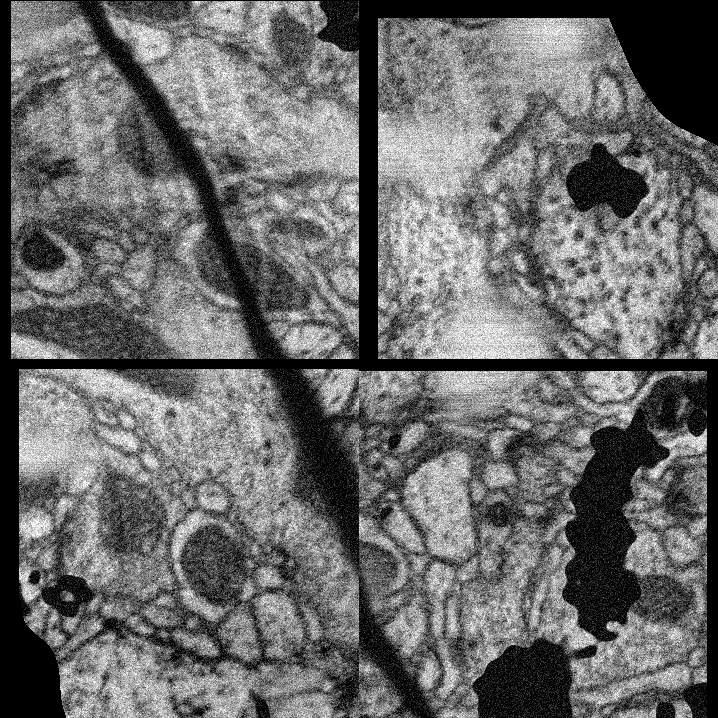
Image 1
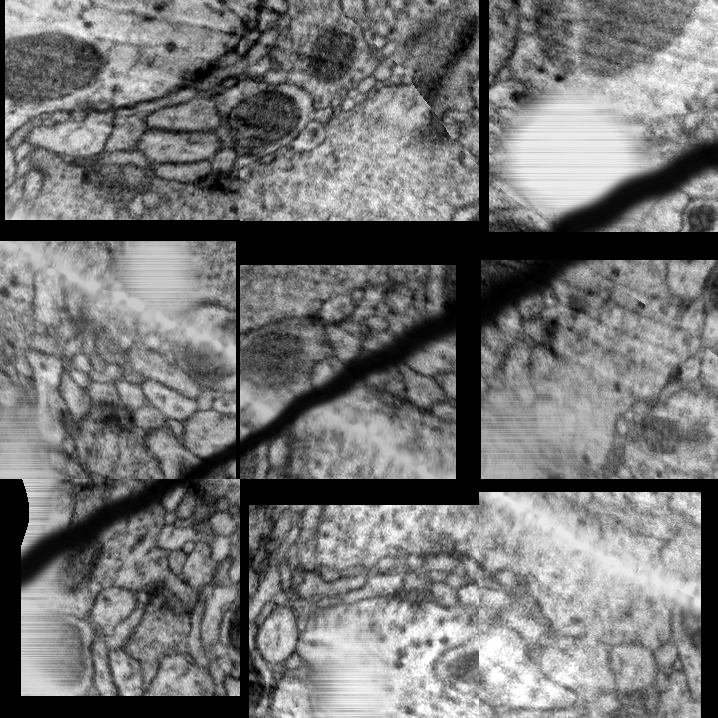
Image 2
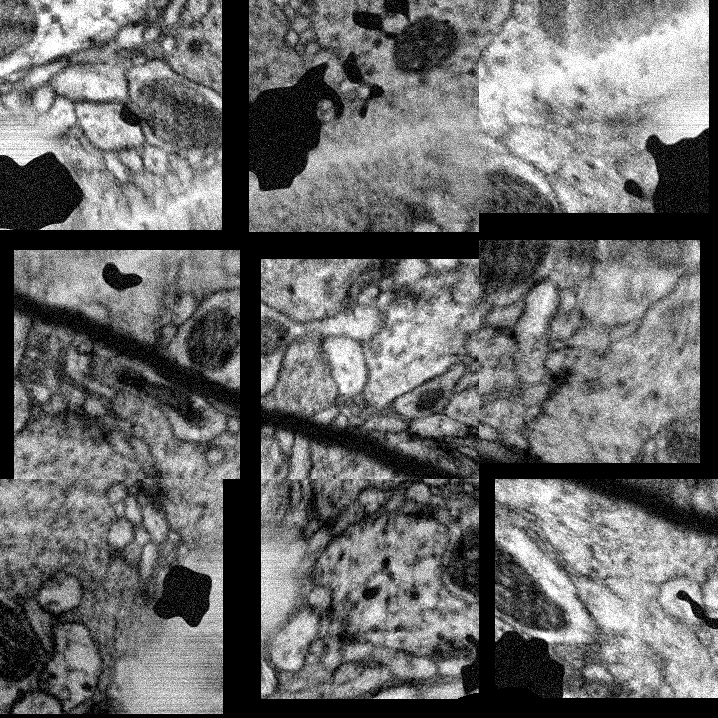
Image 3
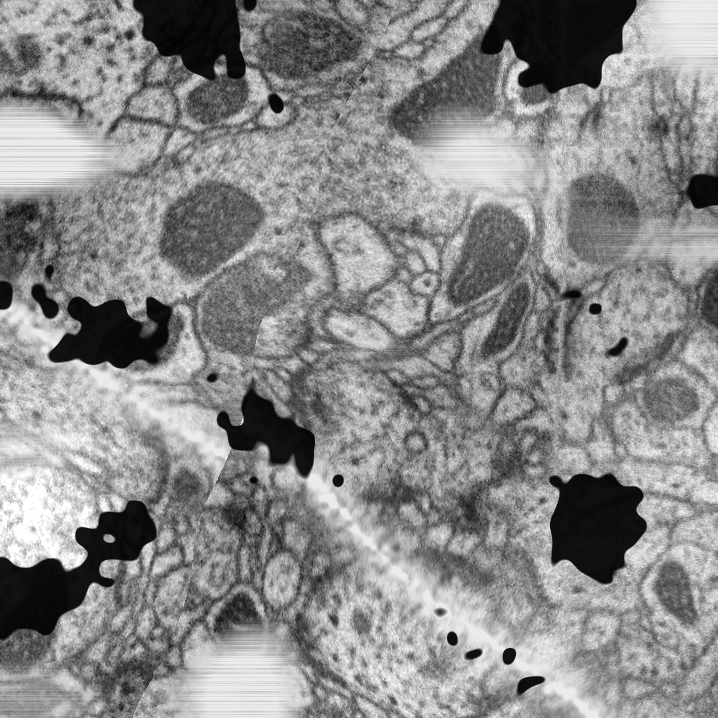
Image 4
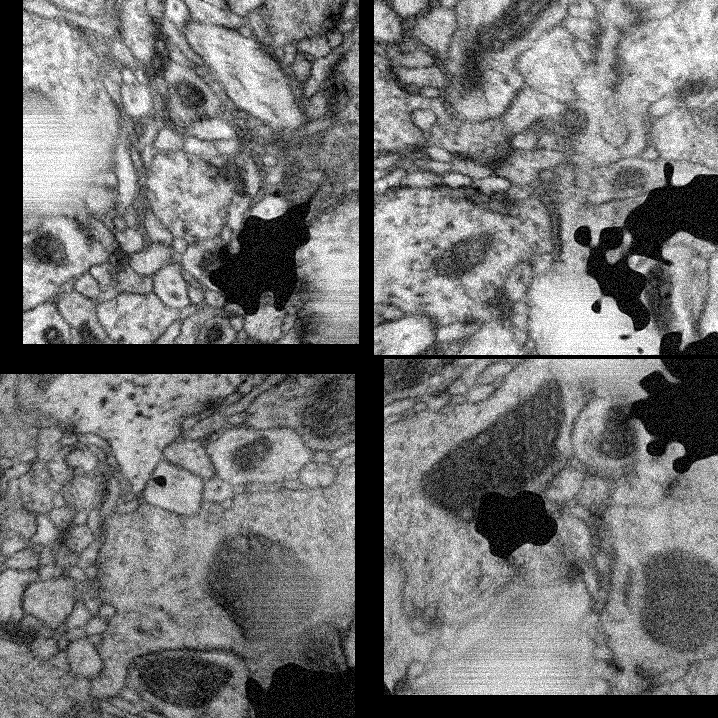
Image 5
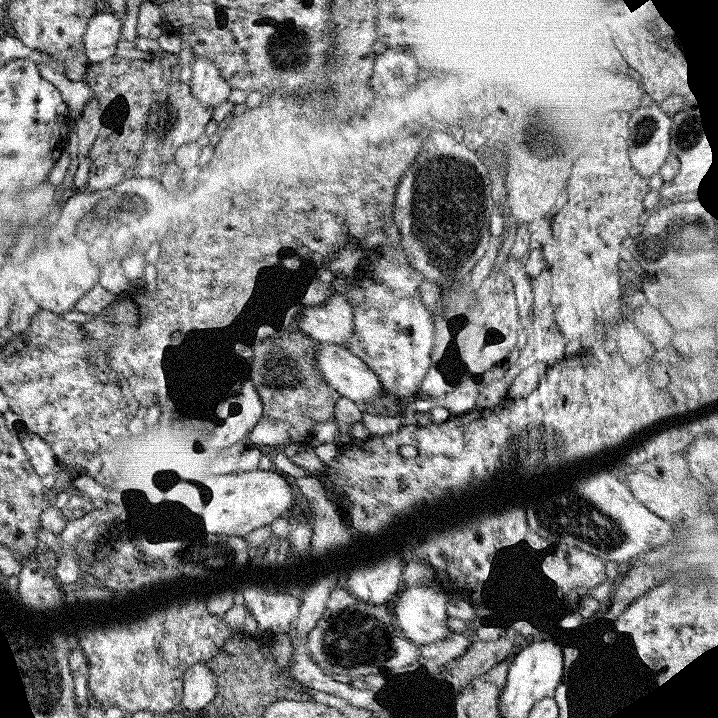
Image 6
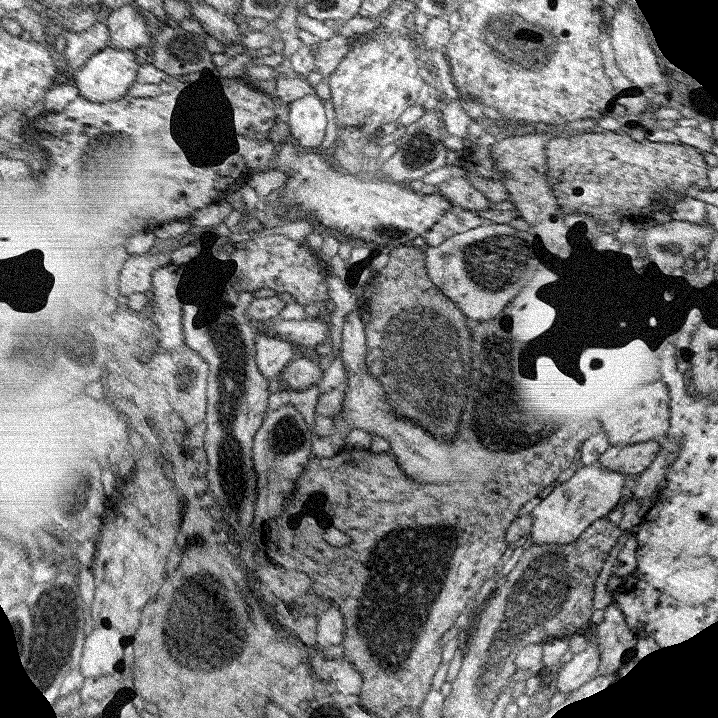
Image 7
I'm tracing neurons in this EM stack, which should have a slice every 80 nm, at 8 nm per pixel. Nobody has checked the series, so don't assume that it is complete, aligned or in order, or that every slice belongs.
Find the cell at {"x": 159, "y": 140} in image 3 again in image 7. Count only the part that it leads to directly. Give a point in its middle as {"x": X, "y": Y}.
{"x": 564, "y": 514}

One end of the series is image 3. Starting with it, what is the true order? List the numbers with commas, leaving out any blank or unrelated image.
3, 6, 2, 1, 4, 5, 7

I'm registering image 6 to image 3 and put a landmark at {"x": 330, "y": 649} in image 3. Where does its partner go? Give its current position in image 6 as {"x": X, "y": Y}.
{"x": 463, "y": 609}

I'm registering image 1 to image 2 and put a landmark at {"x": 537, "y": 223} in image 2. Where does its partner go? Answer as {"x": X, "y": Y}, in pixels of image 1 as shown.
{"x": 181, "y": 255}

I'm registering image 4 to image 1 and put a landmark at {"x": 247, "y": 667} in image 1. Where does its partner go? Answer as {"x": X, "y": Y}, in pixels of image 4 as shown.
{"x": 119, "y": 100}

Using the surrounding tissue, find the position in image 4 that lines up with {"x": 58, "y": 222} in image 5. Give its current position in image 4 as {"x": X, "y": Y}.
{"x": 61, "y": 670}

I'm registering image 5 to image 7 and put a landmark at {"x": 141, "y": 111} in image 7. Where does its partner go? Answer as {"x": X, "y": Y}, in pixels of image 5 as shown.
{"x": 407, "y": 287}

